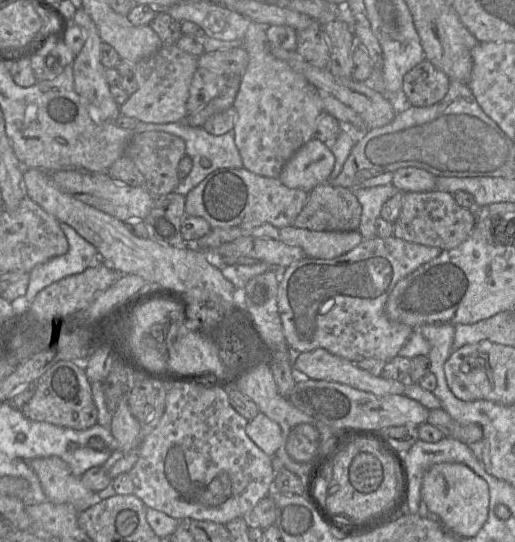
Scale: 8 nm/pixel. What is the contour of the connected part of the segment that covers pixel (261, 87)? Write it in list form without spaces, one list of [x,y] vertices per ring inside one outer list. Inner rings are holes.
[[[251,21],[239,43],[247,51],[249,60],[240,77],[239,90],[233,103],[236,111],[233,130],[235,145],[242,158],[243,168],[263,177],[278,178],[292,155],[313,138],[316,119],[324,111],[317,88],[311,85],[303,75],[291,69],[286,62],[270,53],[265,28],[266,26]]]

